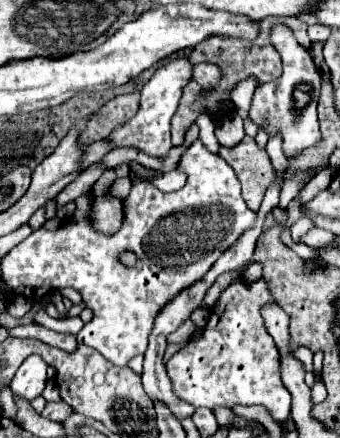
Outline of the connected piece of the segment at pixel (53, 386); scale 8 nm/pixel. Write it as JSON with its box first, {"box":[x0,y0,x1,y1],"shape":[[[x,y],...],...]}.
{"box":[42,379,62,402],"shape":[[[54,379],[48,381],[42,396],[47,402],[59,402],[62,400],[59,394],[59,388]]]}

